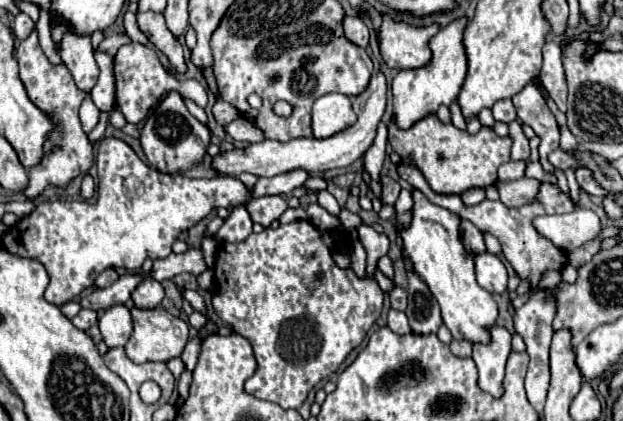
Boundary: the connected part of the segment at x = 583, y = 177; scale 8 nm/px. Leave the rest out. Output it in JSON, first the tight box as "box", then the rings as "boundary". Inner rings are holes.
{"box":[576,167,606,197],"boundary":[[[578,167],[578,169],[576,169],[576,179],[578,179],[580,187],[582,187],[586,193],[596,195],[596,197],[604,197],[604,195],[606,195],[604,189],[596,187],[596,181],[592,179],[592,171],[584,171],[584,167]]]}

